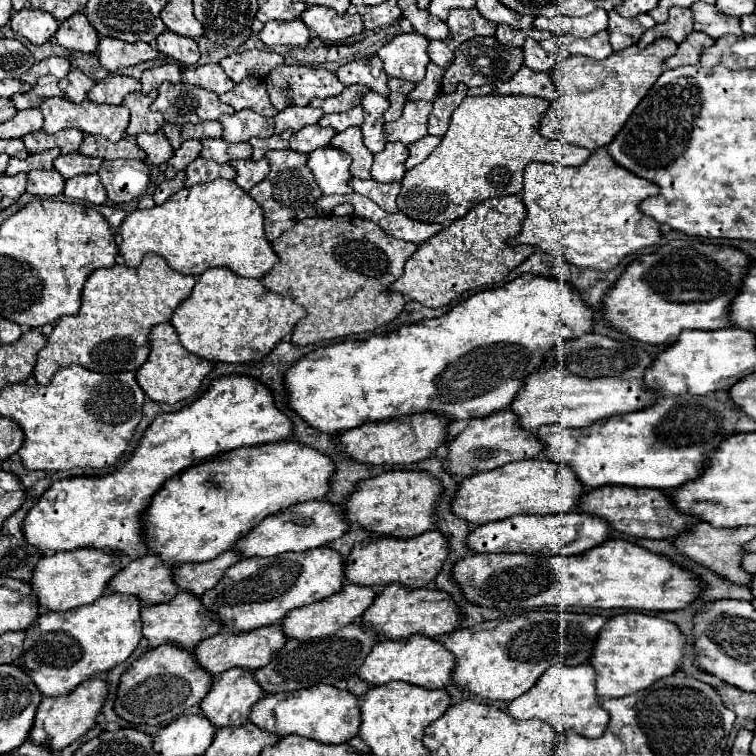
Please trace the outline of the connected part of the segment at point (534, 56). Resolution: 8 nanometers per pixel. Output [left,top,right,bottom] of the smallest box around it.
[523,39,555,71]

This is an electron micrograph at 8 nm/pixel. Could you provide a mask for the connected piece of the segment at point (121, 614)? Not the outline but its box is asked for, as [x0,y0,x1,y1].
[15,593,143,697]

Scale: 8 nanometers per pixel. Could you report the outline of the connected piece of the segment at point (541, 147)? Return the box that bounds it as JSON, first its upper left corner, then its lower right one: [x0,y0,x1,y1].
[397,95,591,223]

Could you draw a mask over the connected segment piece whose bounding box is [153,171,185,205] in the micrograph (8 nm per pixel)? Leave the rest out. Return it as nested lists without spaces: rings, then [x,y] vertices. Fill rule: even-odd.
[[[185,171],[177,173],[171,181],[163,181],[163,183],[155,189],[155,193],[153,193],[155,205],[161,205],[161,203],[165,203],[171,195],[175,195],[175,193],[183,187],[183,181],[185,181]]]

